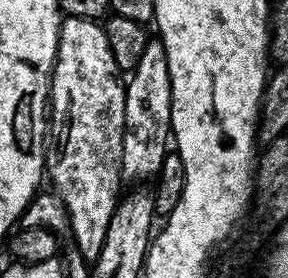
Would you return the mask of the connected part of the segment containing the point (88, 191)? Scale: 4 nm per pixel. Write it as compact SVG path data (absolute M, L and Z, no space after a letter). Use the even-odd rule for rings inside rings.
M64 16L60 21L56 65L52 67L50 89L52 140L50 136L50 143L46 148L46 176L49 181L52 179L51 187L64 202L70 236L76 239L73 240L74 246L88 262L96 260L102 250L106 226L110 226L110 218L121 195L120 159L124 141L125 87L125 81L122 79L119 66L114 62L114 54L110 50L110 42L103 27L97 21L87 20L81 16Z

